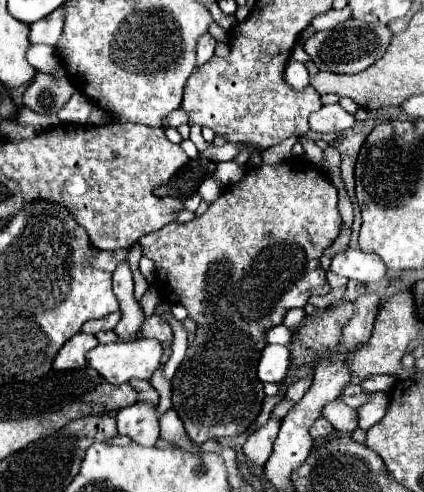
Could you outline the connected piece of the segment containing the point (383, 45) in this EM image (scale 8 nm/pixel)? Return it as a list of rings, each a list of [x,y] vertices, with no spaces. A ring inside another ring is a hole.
[[[349,19],[345,23],[339,23],[333,29],[315,33],[307,41],[305,51],[311,57],[311,61],[319,67],[319,71],[355,75],[355,73],[361,73],[363,69],[371,67],[379,57],[383,57],[383,53],[387,51],[387,45],[391,43],[391,37],[393,37],[393,33],[389,31],[387,25],[367,25],[365,21]]]

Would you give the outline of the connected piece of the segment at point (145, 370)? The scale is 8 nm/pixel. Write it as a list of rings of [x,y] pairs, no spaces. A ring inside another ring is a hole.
[[[139,337],[125,343],[97,345],[87,353],[87,361],[109,383],[121,385],[129,379],[151,379],[163,365],[161,355],[159,341]]]

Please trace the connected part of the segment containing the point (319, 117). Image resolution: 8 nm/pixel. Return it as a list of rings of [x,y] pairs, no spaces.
[[[337,103],[335,105],[323,105],[317,113],[313,113],[309,117],[309,127],[311,127],[311,131],[317,131],[317,133],[345,131],[345,129],[351,129],[353,125],[355,125],[353,115],[349,115]]]

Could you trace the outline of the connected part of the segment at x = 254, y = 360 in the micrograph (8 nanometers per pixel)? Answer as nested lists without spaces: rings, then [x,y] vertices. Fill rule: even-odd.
[[[291,159],[291,161],[279,163],[279,165],[265,165],[263,163],[261,167],[247,173],[239,183],[227,187],[221,193],[221,197],[215,203],[211,203],[209,209],[201,217],[195,217],[189,223],[165,225],[157,233],[151,233],[151,235],[145,235],[145,237],[139,239],[139,243],[143,245],[143,255],[149,257],[151,261],[155,261],[155,265],[157,265],[157,271],[155,271],[155,289],[157,289],[157,293],[161,297],[165,297],[169,303],[173,303],[173,299],[175,299],[179,305],[183,305],[187,309],[189,317],[197,323],[195,343],[189,345],[187,355],[185,355],[181,367],[177,369],[177,373],[175,373],[175,377],[171,381],[173,383],[173,409],[179,413],[179,419],[183,421],[185,431],[187,431],[187,435],[191,437],[193,443],[201,445],[207,439],[235,437],[235,435],[241,435],[243,431],[247,431],[255,423],[255,419],[261,413],[263,399],[265,399],[263,383],[255,375],[255,367],[259,363],[261,351],[267,345],[265,335],[267,335],[267,331],[271,327],[283,323],[285,313],[289,309],[297,309],[297,307],[305,305],[305,303],[297,303],[297,295],[301,295],[301,293],[319,293],[323,287],[327,287],[327,277],[325,277],[325,271],[321,269],[319,259],[321,259],[323,251],[337,239],[339,227],[341,227],[341,215],[339,215],[339,209],[337,209],[337,191],[331,185],[329,177],[323,171],[319,171],[315,165],[305,161],[305,159]]]

